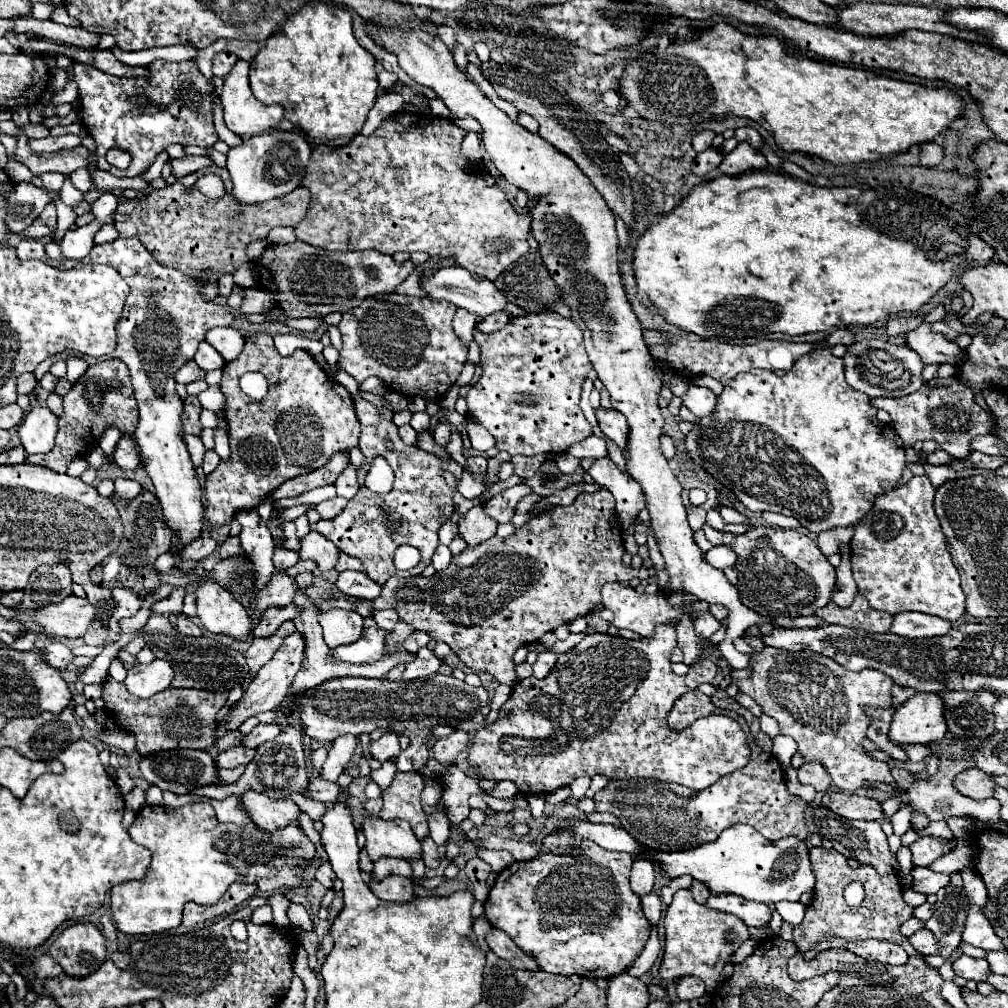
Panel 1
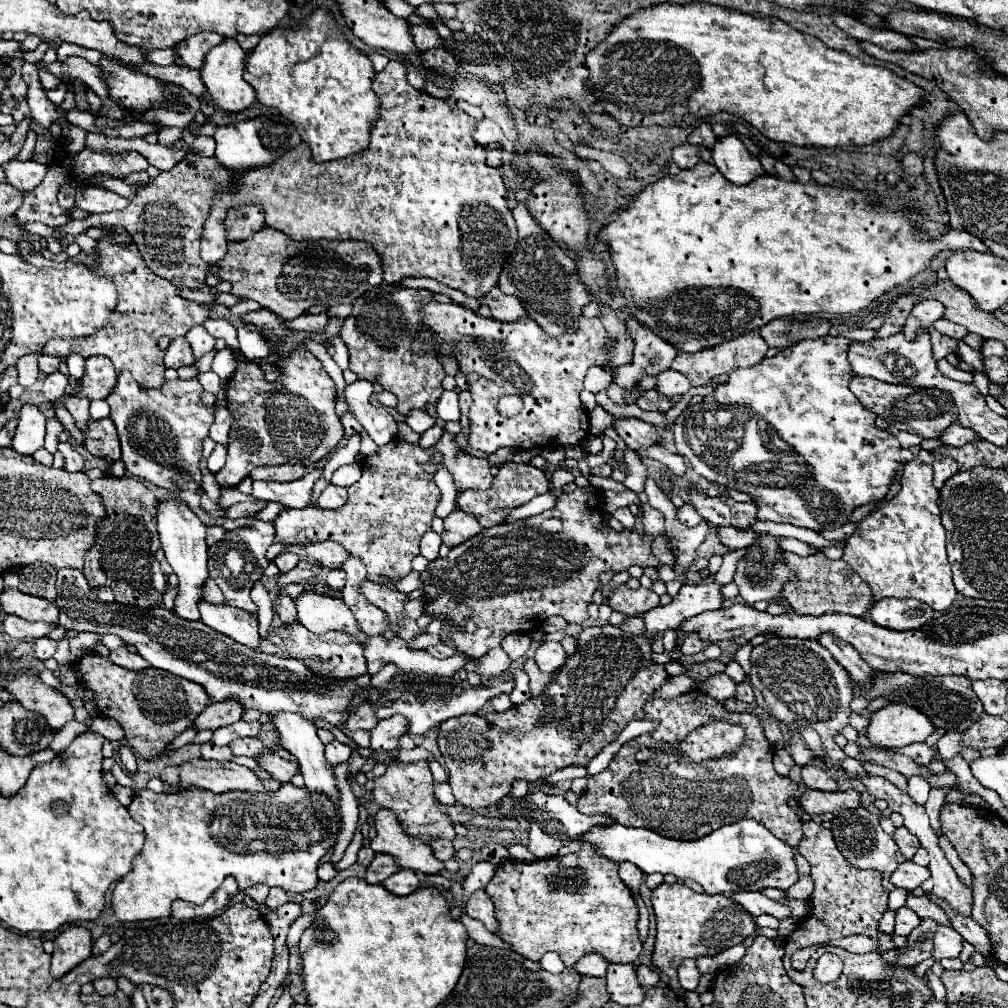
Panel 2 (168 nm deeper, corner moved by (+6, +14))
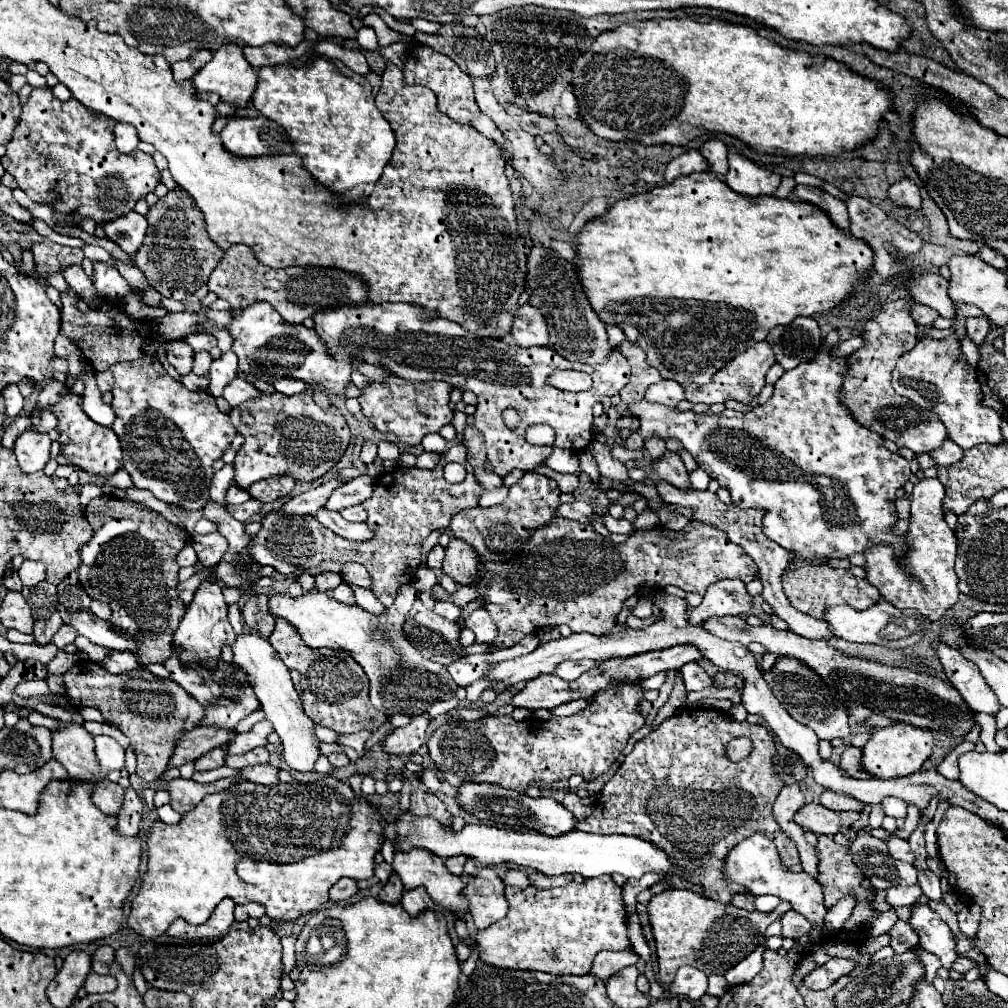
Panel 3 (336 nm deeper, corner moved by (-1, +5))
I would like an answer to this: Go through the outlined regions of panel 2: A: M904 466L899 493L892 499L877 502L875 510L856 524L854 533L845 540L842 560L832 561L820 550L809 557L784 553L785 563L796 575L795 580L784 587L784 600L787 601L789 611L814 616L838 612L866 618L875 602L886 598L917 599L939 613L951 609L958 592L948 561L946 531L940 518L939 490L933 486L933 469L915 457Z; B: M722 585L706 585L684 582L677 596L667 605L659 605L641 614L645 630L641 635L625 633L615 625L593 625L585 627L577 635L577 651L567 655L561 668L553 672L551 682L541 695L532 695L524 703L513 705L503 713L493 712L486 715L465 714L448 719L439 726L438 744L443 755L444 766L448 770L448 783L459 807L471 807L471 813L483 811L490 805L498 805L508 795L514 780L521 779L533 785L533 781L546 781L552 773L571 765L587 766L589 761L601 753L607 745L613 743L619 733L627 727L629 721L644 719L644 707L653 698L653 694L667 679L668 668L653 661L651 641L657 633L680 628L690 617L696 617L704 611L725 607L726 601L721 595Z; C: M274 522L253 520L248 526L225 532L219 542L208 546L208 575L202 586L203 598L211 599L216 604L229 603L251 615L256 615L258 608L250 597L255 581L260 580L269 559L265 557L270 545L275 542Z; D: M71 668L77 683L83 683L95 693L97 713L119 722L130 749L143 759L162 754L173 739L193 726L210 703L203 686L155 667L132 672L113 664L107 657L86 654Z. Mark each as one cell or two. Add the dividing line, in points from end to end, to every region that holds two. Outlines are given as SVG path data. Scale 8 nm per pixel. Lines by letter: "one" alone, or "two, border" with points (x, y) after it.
A: two, border (842, 560), (869, 587), (875, 601)
B: one
C: two, border (209, 577), (214, 580), (222, 592), (225, 601)
D: one

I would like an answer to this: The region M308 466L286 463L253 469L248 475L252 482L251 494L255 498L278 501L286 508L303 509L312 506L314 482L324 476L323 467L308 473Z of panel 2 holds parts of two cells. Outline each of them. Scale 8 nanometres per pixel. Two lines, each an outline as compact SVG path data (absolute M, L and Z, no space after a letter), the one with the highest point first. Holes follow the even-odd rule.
M286 463L277 466L263 466L253 469L248 475L251 482L255 480L273 481L278 483L286 483L295 481L295 479L303 477L308 473L308 466L300 464Z
M315 467L303 477L286 483L255 480L250 495L265 502L278 501L286 508L303 509L313 505L311 490L321 476L324 476L323 467Z

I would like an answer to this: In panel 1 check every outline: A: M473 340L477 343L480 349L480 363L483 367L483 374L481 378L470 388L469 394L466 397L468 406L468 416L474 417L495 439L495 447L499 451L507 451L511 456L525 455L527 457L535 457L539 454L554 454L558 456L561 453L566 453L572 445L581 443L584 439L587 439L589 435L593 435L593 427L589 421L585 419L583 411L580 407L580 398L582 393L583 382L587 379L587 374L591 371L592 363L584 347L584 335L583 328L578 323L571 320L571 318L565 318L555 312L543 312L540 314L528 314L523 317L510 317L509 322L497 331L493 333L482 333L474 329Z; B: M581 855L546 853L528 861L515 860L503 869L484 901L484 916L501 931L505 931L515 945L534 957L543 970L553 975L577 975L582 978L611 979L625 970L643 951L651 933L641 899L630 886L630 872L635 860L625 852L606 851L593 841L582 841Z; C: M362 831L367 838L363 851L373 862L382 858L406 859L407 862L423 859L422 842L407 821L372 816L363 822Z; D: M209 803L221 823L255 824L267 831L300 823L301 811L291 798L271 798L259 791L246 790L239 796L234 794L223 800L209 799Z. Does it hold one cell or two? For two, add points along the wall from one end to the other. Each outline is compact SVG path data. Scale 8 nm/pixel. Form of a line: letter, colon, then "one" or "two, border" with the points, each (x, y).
A: one
B: one
C: one
D: two, border (238, 796), (237, 804), (249, 816), (252, 823)

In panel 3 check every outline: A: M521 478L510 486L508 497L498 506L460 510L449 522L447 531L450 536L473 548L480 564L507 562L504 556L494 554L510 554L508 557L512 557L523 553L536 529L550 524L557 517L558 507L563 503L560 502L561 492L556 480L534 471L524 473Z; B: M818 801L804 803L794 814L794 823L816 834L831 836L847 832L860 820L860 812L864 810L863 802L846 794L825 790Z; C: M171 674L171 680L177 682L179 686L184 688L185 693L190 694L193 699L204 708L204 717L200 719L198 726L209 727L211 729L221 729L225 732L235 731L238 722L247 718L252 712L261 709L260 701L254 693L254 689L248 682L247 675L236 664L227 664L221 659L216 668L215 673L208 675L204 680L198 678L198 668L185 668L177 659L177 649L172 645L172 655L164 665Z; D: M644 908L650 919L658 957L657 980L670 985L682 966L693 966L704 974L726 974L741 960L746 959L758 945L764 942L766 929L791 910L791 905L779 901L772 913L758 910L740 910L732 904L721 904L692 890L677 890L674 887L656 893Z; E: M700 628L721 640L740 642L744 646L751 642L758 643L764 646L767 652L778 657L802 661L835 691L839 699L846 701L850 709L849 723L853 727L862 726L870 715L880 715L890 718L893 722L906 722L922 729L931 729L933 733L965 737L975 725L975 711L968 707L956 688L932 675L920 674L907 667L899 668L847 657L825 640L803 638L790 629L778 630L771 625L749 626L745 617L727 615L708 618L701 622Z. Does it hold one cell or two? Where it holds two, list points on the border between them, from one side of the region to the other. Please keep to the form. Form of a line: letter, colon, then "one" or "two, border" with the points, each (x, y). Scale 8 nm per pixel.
A: one
B: two, border (817, 801), (834, 811), (852, 810), (859, 813)
C: one
D: one
E: one

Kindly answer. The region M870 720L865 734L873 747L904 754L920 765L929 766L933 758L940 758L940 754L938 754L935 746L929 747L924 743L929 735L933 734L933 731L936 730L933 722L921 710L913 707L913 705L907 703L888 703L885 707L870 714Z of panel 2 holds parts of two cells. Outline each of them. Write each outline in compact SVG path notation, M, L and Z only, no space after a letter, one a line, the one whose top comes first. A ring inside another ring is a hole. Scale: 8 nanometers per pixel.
M888 703L870 714L866 737L873 747L892 750L924 742L936 730L933 722L907 703Z
M916 742L900 748L893 748L892 750L893 752L911 757L911 759L920 765L929 766L933 758L940 758L937 748L935 746L929 747L924 742Z

